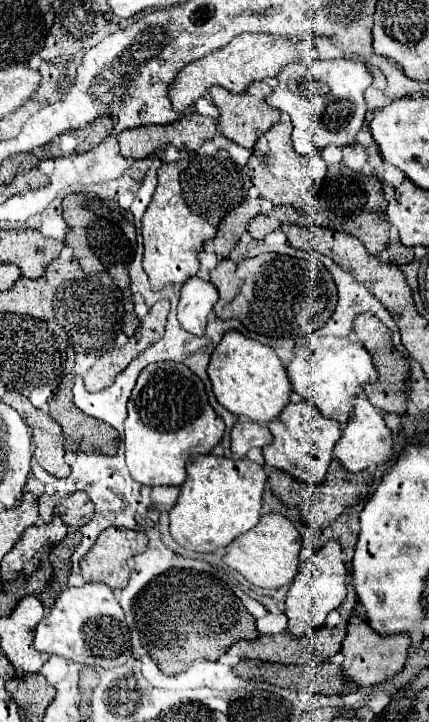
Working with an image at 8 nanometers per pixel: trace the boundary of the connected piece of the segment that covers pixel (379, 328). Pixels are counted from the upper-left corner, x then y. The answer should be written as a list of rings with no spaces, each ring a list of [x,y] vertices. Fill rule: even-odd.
[[[365,312],[359,314],[353,322],[353,332],[357,336],[357,340],[361,340],[361,344],[369,350],[369,354],[373,356],[373,364],[379,372],[379,378],[375,384],[367,384],[365,396],[369,398],[369,402],[379,408],[381,412],[397,412],[397,414],[405,414],[407,408],[407,396],[405,396],[405,378],[409,376],[409,362],[395,350],[393,342],[391,342],[391,334],[385,328],[385,324],[379,322],[379,318],[373,312]]]

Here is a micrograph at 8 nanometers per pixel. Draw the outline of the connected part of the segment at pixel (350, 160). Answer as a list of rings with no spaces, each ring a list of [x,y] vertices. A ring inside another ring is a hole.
[[[349,144],[343,146],[343,162],[351,168],[351,170],[361,170],[363,164],[367,162],[367,154],[365,148],[359,144]]]

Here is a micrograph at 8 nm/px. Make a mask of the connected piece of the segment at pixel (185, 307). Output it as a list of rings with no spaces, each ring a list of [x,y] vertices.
[[[191,276],[181,286],[179,306],[177,306],[177,318],[181,326],[201,336],[205,332],[207,316],[213,310],[213,304],[217,302],[217,288],[211,282],[201,280],[199,276]]]

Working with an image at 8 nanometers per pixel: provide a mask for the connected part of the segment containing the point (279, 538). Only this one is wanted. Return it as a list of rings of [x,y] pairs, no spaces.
[[[279,512],[263,514],[259,524],[245,534],[241,534],[237,540],[233,540],[227,546],[227,554],[223,562],[243,574],[251,584],[261,588],[281,588],[293,582],[299,570],[299,550],[301,550],[303,538],[295,530],[295,526]]]

